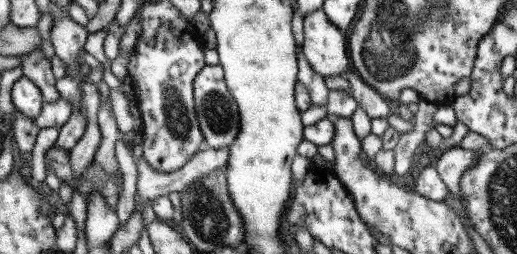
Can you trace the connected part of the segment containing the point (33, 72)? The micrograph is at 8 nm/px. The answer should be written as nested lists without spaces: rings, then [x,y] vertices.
[[[42,49],[21,55],[19,66],[23,69],[24,75],[33,80],[42,90],[45,102],[59,100],[59,96],[62,94],[55,88],[58,78],[52,69],[52,59],[47,58]]]

